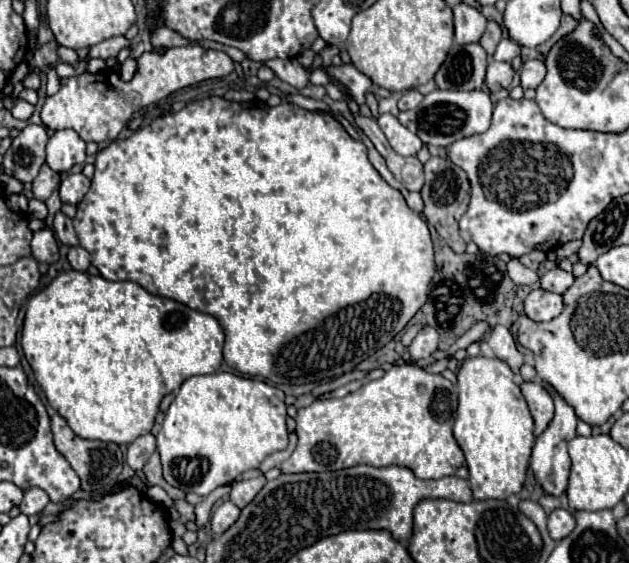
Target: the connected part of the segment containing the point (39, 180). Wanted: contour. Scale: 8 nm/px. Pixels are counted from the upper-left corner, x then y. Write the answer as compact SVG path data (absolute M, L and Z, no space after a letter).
M42 165L38 177L32 181L32 193L34 193L34 197L40 199L40 201L46 201L52 195L52 191L58 187L60 179L62 179L60 173L52 171L48 165Z

